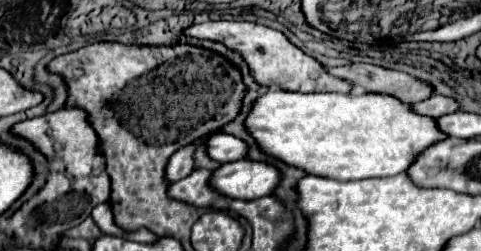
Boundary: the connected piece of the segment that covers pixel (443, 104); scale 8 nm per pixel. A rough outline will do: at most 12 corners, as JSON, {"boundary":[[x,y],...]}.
{"boundary":[[442,95],[410,107],[418,115],[434,117],[458,111],[458,103]]}

